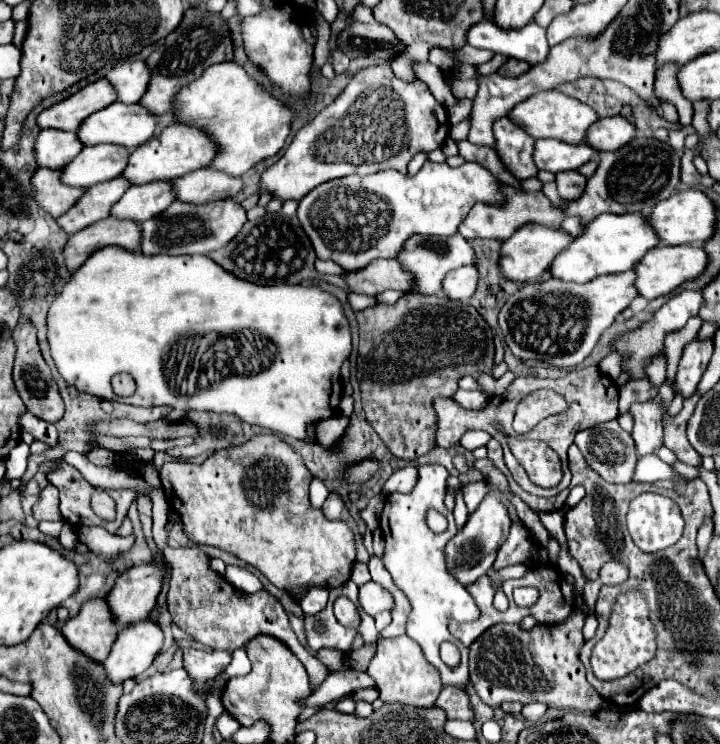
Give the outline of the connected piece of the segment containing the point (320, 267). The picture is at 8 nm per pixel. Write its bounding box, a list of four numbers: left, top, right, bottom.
[316,260,344,276]

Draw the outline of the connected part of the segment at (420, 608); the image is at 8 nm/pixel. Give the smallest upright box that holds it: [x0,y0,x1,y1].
[380,464,480,690]

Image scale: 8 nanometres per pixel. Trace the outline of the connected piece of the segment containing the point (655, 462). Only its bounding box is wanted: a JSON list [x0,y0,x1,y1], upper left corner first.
[634,454,684,484]

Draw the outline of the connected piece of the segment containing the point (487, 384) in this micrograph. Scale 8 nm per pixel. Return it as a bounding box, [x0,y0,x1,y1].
[480,372,516,396]

